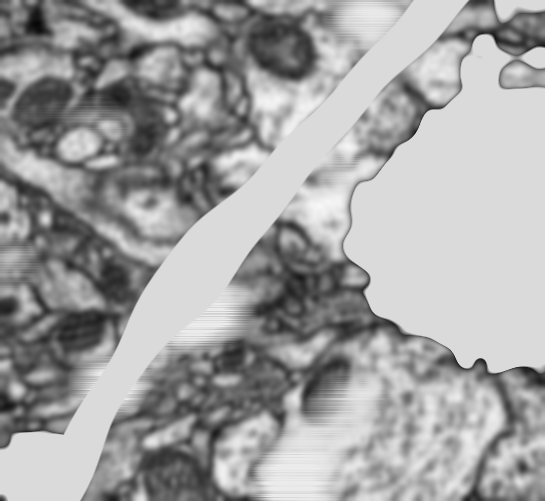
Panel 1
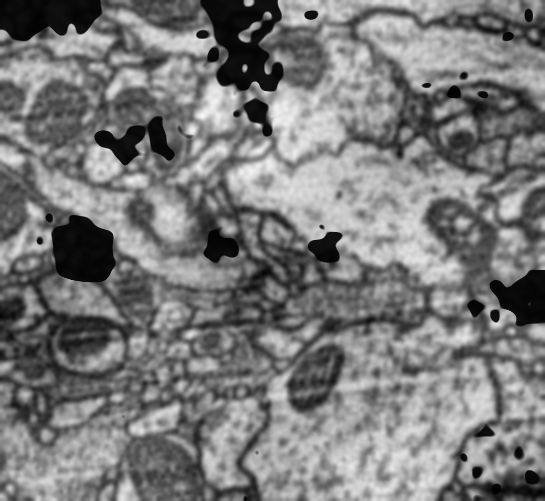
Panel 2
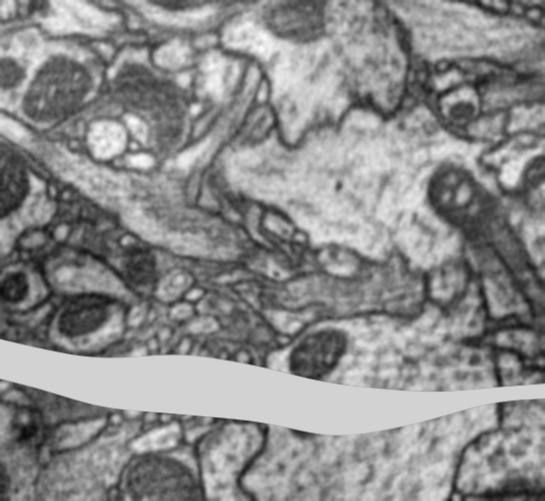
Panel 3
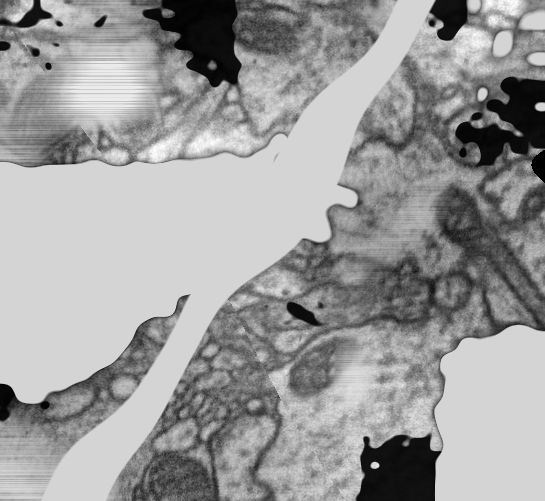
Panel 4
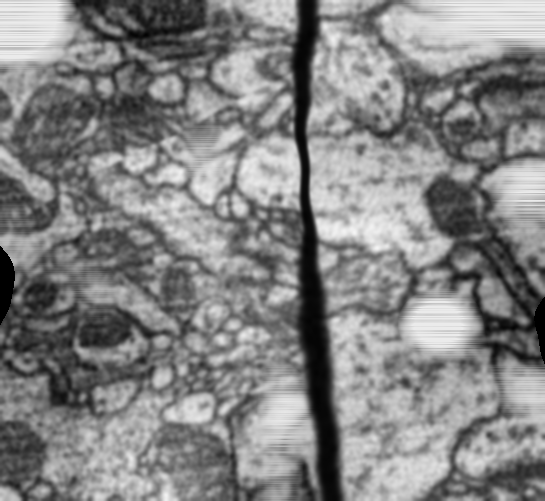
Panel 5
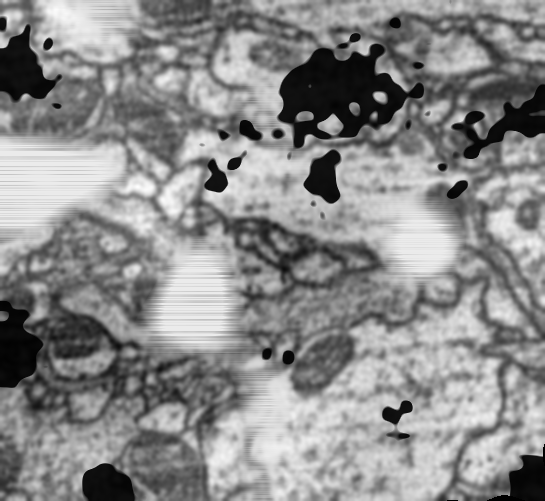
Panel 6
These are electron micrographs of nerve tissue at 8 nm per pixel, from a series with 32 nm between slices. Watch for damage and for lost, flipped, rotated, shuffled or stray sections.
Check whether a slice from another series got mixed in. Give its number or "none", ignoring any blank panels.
none

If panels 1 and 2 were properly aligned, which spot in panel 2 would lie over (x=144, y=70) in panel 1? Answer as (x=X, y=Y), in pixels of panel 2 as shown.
(x=158, y=80)

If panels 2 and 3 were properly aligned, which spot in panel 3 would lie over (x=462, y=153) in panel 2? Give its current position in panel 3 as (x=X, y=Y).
(x=464, y=124)

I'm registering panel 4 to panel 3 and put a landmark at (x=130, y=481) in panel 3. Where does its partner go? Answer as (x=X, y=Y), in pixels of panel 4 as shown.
(x=151, y=482)

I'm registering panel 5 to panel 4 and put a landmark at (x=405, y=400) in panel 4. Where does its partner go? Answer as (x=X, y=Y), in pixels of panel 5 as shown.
(x=383, y=392)

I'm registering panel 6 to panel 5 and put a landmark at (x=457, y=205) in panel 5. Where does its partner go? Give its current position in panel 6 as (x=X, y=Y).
(x=457, y=215)

